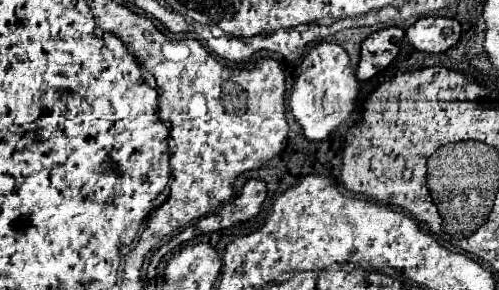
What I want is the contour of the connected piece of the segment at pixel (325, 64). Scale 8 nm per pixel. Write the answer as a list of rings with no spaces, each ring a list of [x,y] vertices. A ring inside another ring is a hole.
[[[323,42],[317,44],[301,62],[297,80],[289,96],[289,106],[291,114],[301,124],[305,138],[309,142],[323,142],[355,114],[357,96],[359,96],[359,80],[349,64],[347,52],[339,44]]]

